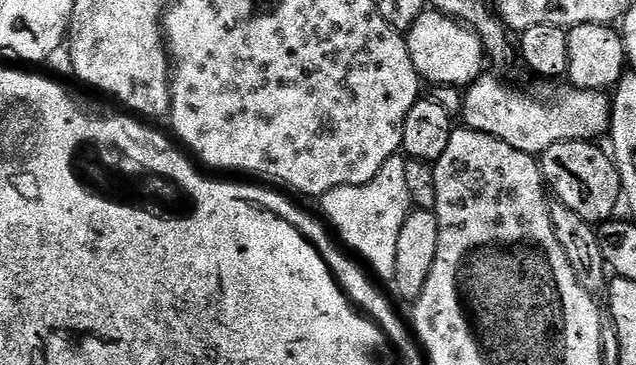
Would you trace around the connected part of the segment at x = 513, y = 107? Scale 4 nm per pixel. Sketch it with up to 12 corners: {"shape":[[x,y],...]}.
{"shape":[[498,77],[465,90],[461,124],[516,151],[610,132],[610,97]]}

